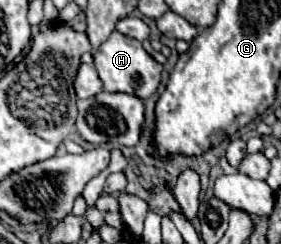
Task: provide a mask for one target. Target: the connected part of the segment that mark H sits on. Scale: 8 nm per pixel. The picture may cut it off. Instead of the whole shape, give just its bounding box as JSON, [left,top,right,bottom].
[92,31,162,99]

